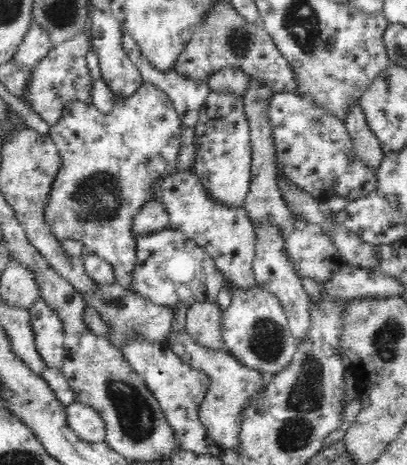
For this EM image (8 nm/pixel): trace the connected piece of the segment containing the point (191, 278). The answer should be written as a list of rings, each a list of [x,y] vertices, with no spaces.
[[[168,227],[156,233],[139,235],[136,238],[136,257],[130,276],[132,290],[156,305],[176,309],[179,304],[190,307],[193,302],[216,302],[219,291],[223,288],[224,274],[216,268],[213,258],[184,232]]]

